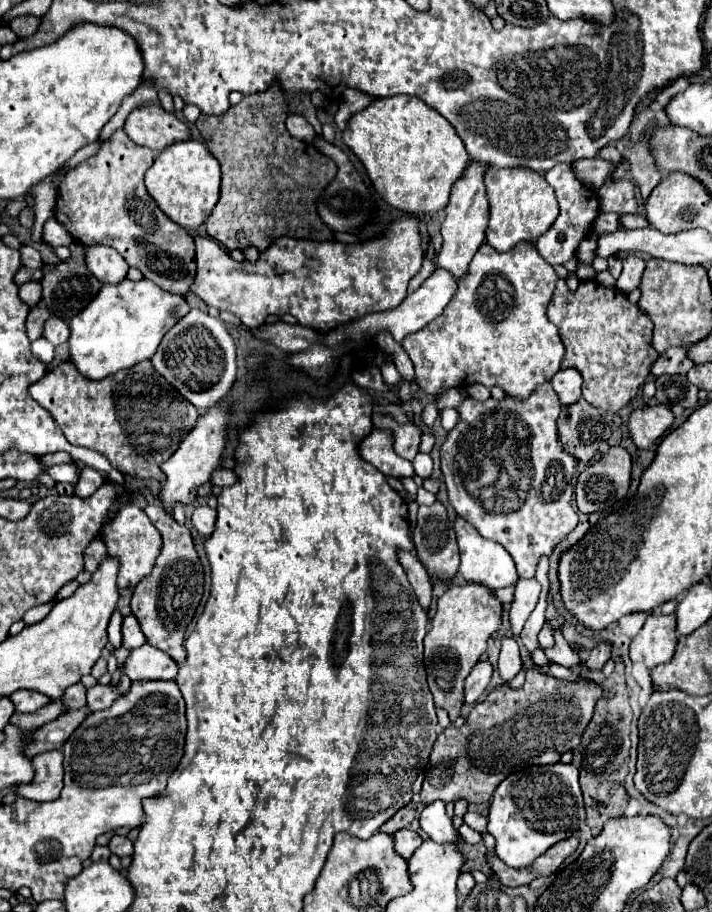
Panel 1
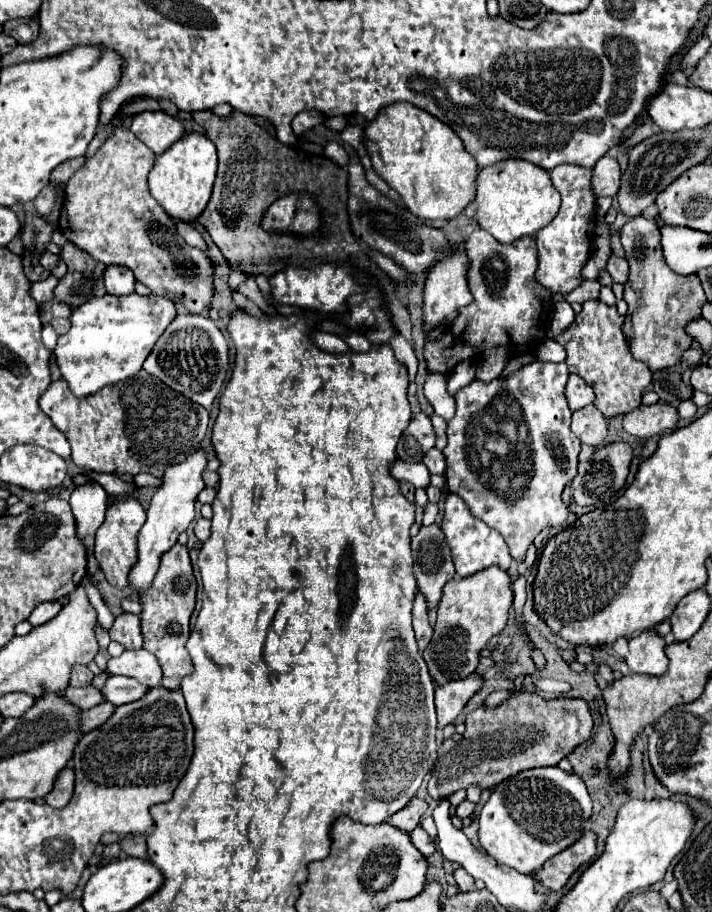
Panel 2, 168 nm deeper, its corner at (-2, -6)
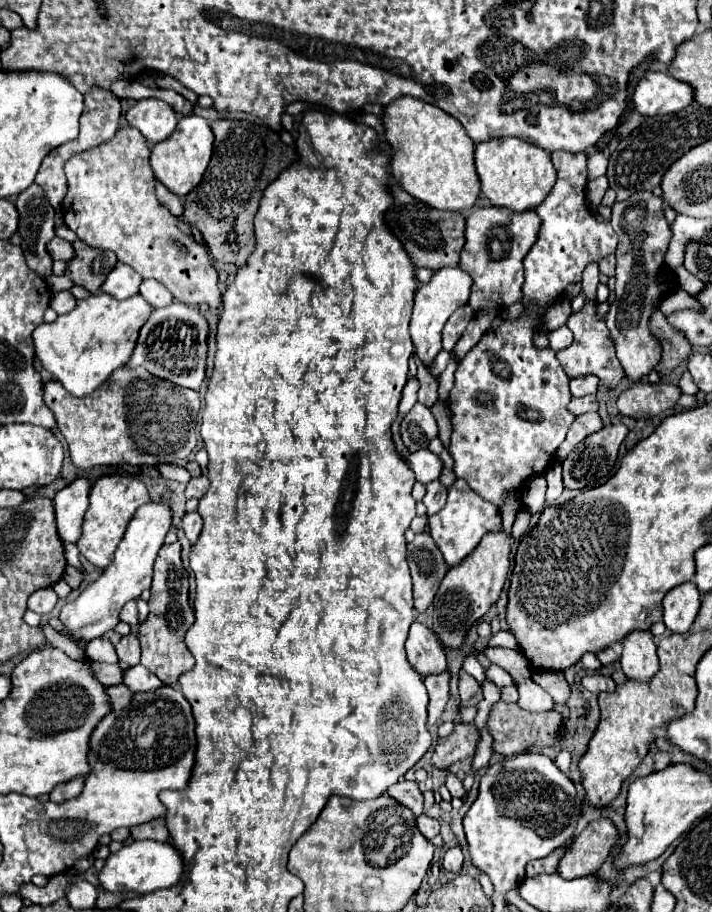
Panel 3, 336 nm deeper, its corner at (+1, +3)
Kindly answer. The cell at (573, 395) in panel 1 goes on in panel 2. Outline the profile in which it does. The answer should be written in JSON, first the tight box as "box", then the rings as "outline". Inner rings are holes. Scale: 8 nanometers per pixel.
{"box":[566,374,594,410],"outline":[[[572,374],[566,384],[566,398],[568,398],[570,410],[580,410],[582,406],[588,406],[590,402],[594,402],[594,390],[580,376]]]}

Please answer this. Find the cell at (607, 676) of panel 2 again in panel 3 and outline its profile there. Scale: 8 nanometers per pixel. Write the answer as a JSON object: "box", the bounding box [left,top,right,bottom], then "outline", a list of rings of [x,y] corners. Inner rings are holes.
{"box":[583,673,617,693],"outline":[[[595,673],[595,675],[587,675],[587,677],[585,677],[583,687],[587,687],[591,693],[601,693],[601,691],[615,691],[617,685],[615,685],[613,677]]]}

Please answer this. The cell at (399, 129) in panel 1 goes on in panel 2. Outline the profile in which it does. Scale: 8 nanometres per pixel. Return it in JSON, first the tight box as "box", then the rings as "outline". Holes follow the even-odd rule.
{"box":[364,102,476,220],"outline":[[[396,102],[382,108],[382,112],[368,122],[364,140],[376,174],[402,196],[412,214],[424,220],[452,220],[474,200],[476,160],[466,152],[464,142],[448,124],[414,104]]]}

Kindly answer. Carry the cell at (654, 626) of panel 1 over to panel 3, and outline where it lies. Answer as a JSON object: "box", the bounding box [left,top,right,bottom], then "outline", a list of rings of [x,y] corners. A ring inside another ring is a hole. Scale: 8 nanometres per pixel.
{"box":[621,631,659,681],"outline":[[[633,631],[623,639],[621,669],[629,679],[649,681],[659,671],[657,647],[651,631]]]}

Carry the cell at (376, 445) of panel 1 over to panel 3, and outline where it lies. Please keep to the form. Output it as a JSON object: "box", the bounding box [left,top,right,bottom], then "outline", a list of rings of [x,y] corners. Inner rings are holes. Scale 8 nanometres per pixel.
{"box":[407,449,443,485],"outline":[[[419,449],[419,451],[411,453],[407,457],[407,463],[409,463],[411,471],[415,473],[415,479],[423,485],[435,481],[441,473],[441,467],[443,467],[441,459],[435,453],[431,453],[429,449]]]}

